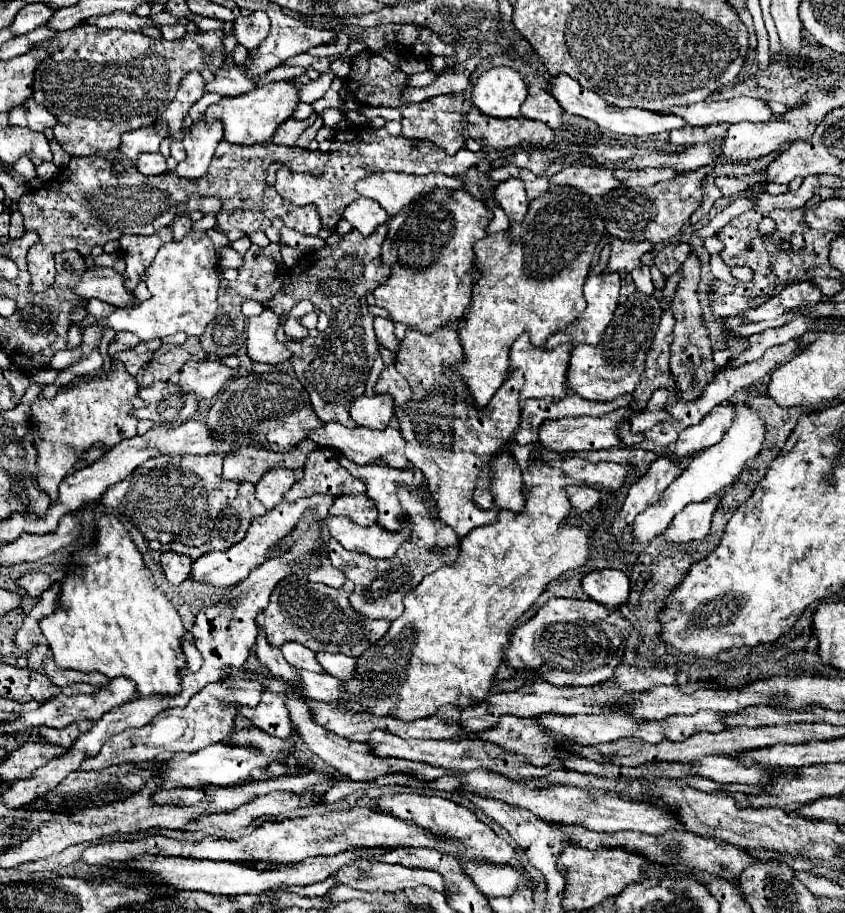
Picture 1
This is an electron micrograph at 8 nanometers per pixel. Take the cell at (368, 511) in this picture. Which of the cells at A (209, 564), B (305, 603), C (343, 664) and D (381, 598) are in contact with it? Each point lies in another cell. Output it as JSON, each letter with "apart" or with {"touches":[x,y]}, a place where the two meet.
{"A":{"touches":[330,506]},"B":"apart","C":"apart","D":"apart"}

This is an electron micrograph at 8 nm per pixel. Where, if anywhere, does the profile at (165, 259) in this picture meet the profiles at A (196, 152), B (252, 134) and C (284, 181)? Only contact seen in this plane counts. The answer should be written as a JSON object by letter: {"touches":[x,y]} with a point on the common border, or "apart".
{"A":"apart","B":"apart","C":"apart"}

